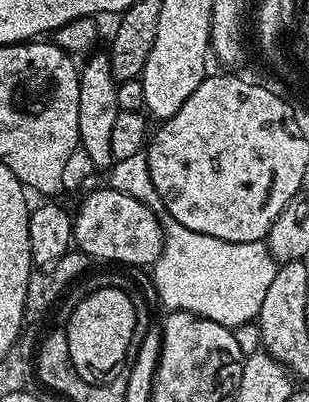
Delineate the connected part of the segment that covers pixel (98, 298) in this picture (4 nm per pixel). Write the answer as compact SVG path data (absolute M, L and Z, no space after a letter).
M103 288L88 292L75 305L71 318L65 322L67 338L69 339L69 359L73 359L73 367L85 383L104 385L122 371L124 361L129 351L130 341L134 337L135 309L132 294L126 288Z

